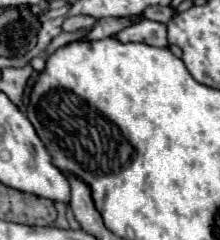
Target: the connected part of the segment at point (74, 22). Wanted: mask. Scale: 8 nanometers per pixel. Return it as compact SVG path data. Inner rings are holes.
M72 16L72 18L66 18L62 28L64 28L64 32L92 30L96 26L96 22L98 22L98 18L94 18L94 16Z

